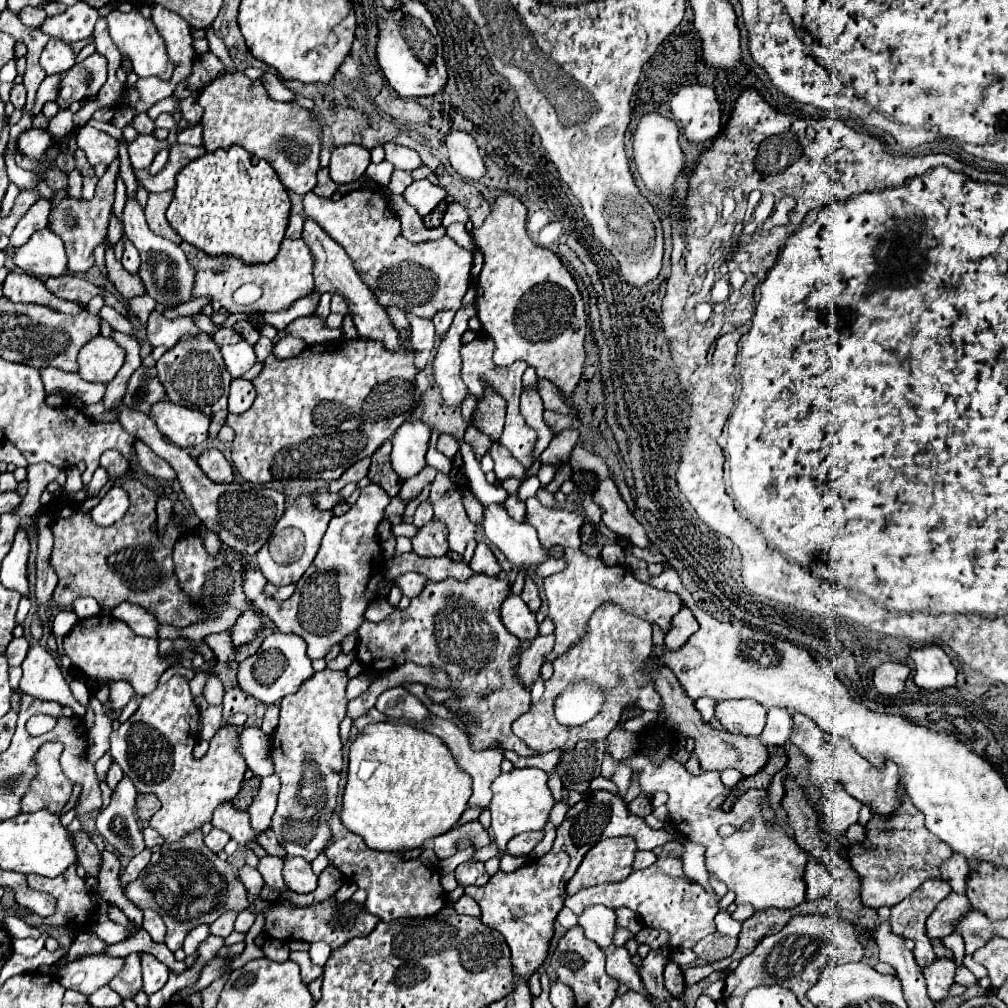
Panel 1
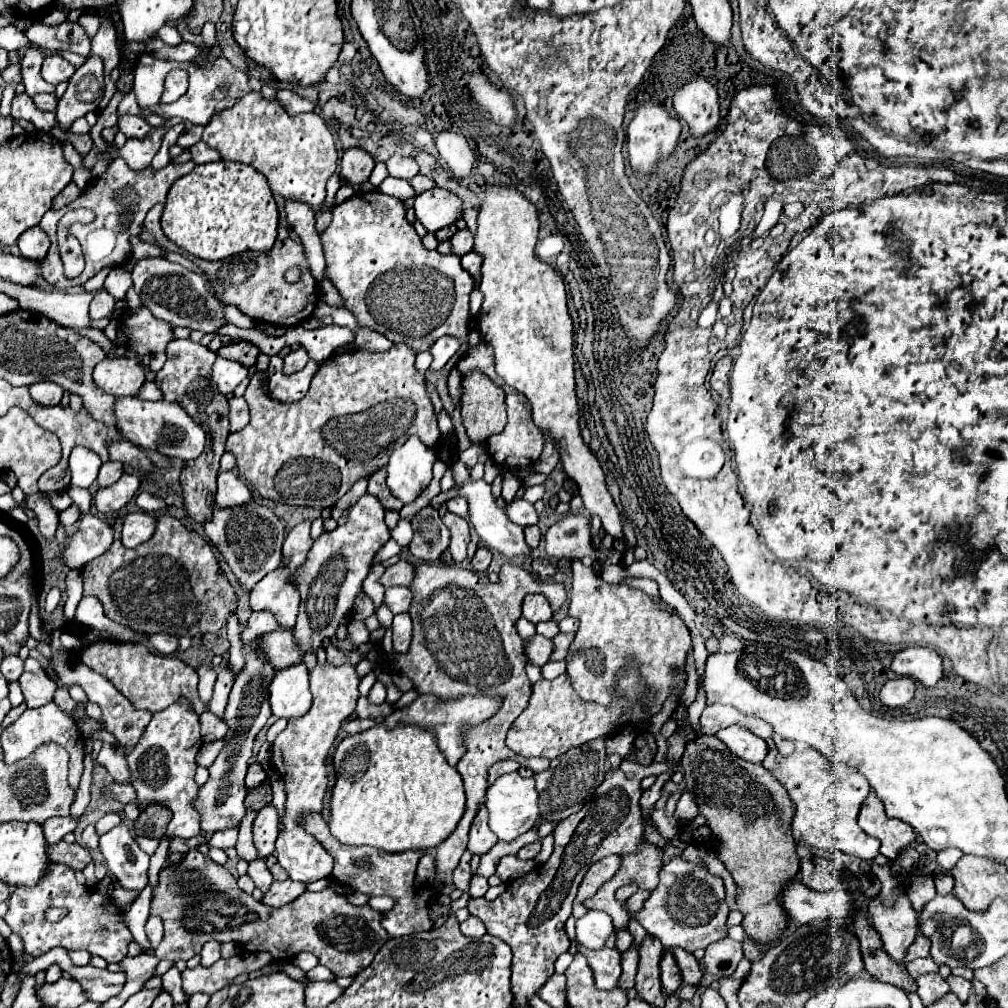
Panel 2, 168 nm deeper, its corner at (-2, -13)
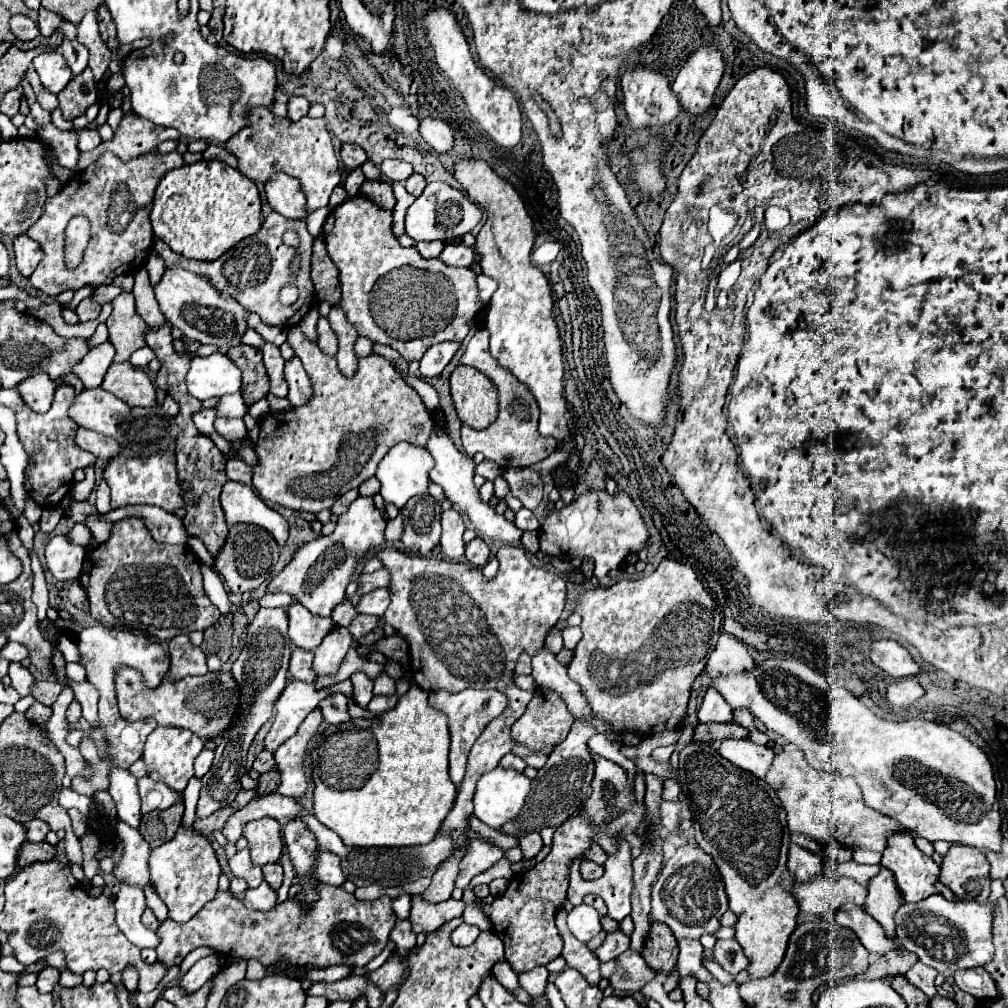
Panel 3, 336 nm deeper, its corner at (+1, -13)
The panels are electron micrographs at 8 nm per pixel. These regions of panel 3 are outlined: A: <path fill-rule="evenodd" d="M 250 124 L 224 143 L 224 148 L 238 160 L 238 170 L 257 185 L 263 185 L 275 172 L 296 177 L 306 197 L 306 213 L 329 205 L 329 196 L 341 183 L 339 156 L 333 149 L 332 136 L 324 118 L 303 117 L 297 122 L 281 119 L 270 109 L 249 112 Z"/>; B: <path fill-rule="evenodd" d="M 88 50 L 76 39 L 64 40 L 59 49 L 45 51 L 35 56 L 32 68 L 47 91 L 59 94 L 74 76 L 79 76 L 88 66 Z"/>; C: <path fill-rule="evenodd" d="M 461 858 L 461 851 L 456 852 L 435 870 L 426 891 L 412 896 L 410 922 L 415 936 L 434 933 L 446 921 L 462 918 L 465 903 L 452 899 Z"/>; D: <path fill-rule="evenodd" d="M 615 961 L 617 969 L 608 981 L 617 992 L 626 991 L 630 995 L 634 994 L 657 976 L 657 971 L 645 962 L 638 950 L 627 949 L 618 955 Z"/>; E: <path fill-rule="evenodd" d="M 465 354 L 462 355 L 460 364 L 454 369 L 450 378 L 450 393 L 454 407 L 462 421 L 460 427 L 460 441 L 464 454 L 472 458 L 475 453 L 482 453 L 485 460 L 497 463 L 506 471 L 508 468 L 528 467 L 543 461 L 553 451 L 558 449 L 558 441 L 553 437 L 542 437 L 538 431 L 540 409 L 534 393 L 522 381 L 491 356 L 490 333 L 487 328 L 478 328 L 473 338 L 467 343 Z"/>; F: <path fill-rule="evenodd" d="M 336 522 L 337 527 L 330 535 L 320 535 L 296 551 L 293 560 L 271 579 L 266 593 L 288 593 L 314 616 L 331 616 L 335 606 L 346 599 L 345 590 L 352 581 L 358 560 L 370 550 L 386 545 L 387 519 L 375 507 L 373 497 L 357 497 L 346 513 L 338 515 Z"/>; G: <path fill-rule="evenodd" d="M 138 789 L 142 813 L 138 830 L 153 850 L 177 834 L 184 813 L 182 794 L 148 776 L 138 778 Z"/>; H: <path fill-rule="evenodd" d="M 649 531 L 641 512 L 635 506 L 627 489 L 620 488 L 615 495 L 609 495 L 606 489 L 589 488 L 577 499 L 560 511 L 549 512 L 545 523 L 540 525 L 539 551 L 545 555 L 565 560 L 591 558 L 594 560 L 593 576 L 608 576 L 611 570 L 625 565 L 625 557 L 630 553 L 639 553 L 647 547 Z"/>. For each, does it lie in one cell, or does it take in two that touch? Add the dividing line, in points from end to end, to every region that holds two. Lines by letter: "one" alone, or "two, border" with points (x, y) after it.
A: one
B: two, border (59, 49), (66, 63), (73, 76)
C: two, border (421, 895), (429, 903), (438, 903), (451, 898)
D: one
E: two, border (460, 364), (482, 372), (497, 392), (497, 413), (493, 421), (480, 429), (462, 424)
F: one
G: two, border (181, 802), (178, 801), (164, 809), (151, 810), (142, 814)
H: one

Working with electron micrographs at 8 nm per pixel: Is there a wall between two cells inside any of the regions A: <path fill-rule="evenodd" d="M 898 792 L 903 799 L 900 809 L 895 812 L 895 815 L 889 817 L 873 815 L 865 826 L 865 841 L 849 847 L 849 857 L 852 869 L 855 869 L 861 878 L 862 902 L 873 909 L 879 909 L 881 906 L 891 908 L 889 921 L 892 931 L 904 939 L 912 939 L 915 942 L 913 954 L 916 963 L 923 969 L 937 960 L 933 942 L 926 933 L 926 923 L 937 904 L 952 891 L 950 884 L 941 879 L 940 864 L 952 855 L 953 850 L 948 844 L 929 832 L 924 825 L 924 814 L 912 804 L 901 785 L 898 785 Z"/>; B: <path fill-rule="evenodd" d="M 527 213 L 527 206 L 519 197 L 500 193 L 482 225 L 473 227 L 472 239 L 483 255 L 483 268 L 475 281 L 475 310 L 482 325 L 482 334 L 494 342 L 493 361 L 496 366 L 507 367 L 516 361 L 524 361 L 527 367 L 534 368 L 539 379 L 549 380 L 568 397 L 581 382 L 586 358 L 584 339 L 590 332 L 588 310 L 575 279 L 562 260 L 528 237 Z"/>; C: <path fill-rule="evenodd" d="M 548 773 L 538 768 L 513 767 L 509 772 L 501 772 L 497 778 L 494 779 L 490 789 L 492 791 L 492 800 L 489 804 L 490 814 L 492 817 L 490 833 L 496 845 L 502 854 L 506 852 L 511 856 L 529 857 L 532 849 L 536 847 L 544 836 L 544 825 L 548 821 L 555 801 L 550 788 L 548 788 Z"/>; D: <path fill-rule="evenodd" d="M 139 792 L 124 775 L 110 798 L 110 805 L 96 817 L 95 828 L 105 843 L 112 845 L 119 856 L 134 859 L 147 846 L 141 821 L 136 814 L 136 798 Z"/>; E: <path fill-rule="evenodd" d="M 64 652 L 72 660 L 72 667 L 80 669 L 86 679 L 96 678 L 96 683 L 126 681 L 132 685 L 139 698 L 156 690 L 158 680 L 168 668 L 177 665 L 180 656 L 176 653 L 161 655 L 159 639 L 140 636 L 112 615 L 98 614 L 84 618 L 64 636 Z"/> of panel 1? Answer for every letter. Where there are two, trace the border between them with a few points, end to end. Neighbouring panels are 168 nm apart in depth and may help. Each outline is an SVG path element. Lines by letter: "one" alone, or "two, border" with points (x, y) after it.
A: two, border (940, 879), (934, 877), (925, 879), (913, 891), (890, 907)
B: one
C: two, border (542, 831), (529, 830), (514, 835), (506, 843), (507, 851)
D: one
E: one

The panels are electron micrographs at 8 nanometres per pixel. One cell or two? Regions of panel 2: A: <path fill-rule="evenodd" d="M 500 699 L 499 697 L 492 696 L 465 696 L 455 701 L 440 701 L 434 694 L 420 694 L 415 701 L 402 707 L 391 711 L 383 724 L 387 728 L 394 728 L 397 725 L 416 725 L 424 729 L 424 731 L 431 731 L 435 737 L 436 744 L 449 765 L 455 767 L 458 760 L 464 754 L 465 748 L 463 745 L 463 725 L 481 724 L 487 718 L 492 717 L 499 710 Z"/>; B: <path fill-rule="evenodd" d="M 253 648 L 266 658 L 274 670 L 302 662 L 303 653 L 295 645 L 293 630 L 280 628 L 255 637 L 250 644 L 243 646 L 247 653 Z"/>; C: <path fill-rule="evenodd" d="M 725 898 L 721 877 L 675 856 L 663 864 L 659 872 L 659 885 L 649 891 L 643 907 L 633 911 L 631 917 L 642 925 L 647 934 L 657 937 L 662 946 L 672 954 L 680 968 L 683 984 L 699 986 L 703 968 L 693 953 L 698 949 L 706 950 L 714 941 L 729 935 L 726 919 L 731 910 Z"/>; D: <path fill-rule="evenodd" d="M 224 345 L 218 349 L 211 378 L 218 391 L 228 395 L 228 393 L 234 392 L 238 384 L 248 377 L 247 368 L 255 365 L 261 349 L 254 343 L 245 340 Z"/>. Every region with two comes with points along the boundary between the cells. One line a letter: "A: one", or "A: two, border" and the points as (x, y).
A: one
B: one
C: two, border (666, 949), (676, 945), (692, 954)
D: two, border (217, 356), (237, 360), (246, 368)

